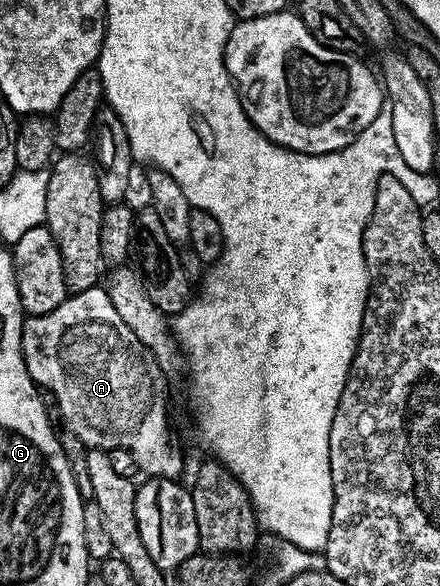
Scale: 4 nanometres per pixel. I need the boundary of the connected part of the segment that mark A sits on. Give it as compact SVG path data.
M104 286L70 294L59 309L51 309L51 313L46 315L28 316L21 325L21 352L33 382L57 398L61 415L73 430L70 432L86 448L107 452L131 449L131 453L135 453L138 472L155 479L177 479L180 476L185 459L173 444L173 435L169 432L167 372L160 367L143 341L131 331L127 321L119 317Z

